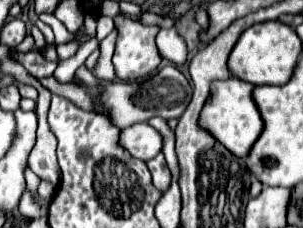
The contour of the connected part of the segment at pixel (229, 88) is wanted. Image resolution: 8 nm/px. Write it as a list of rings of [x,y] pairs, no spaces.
[[[229,77],[225,81],[213,81],[211,95],[199,113],[199,127],[209,131],[221,145],[225,145],[233,155],[239,157],[245,157],[247,151],[251,151],[259,131],[263,131],[263,121],[259,111],[255,109],[251,91],[251,83],[241,83],[241,79],[235,77]]]

